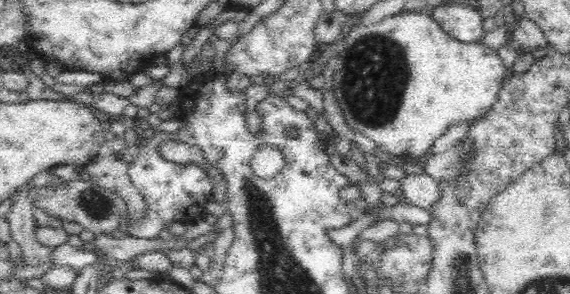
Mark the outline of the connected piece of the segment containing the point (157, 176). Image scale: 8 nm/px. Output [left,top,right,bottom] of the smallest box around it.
[119,145,212,239]

